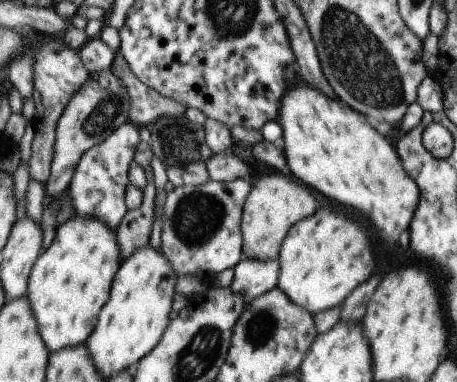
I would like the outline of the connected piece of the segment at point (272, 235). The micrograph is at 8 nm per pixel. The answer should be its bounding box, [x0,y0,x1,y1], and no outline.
[242,173,318,261]

